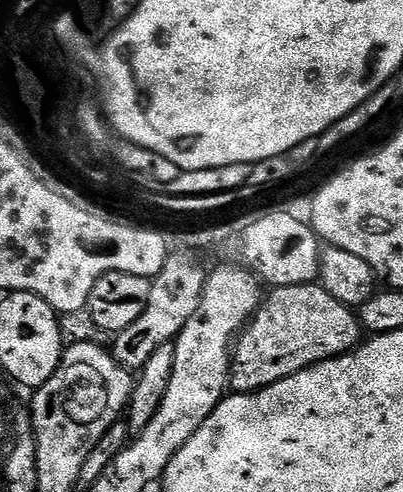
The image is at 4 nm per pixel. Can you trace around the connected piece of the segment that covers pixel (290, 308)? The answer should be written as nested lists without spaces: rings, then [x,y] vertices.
[[[322,283],[271,288],[264,295],[263,303],[255,311],[255,315],[247,321],[247,327],[239,333],[233,345],[230,387],[239,394],[260,392],[262,388],[273,386],[301,370],[312,368],[314,364],[320,364],[334,356],[344,356],[346,352],[355,351],[364,336],[365,329],[359,323],[358,315],[346,304],[337,302],[337,298],[333,298],[333,294],[329,294],[323,289]]]

